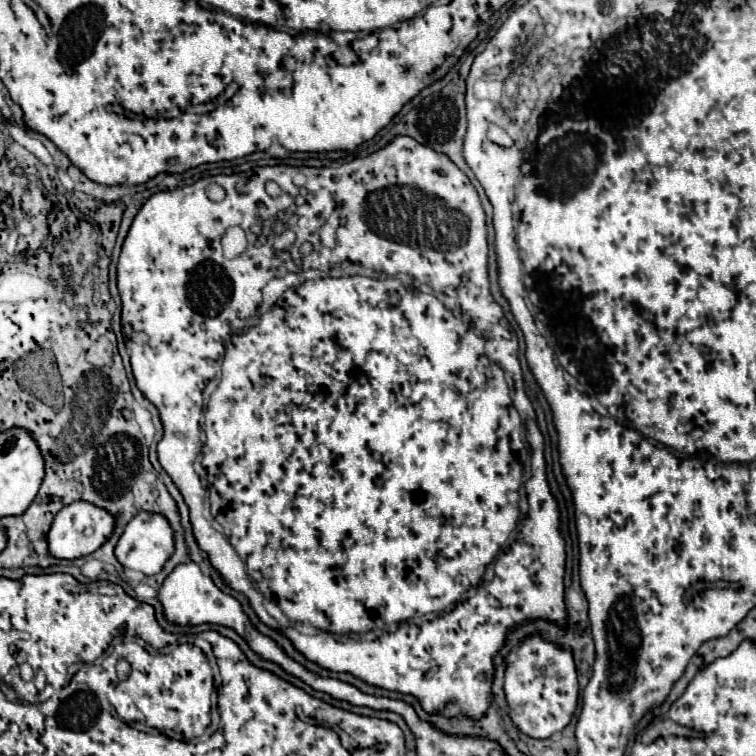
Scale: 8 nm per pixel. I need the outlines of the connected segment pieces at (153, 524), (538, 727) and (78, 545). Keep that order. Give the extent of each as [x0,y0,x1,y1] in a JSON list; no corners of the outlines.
[[114,512,174,576],[504,636,579,738],[48,500,114,560]]

